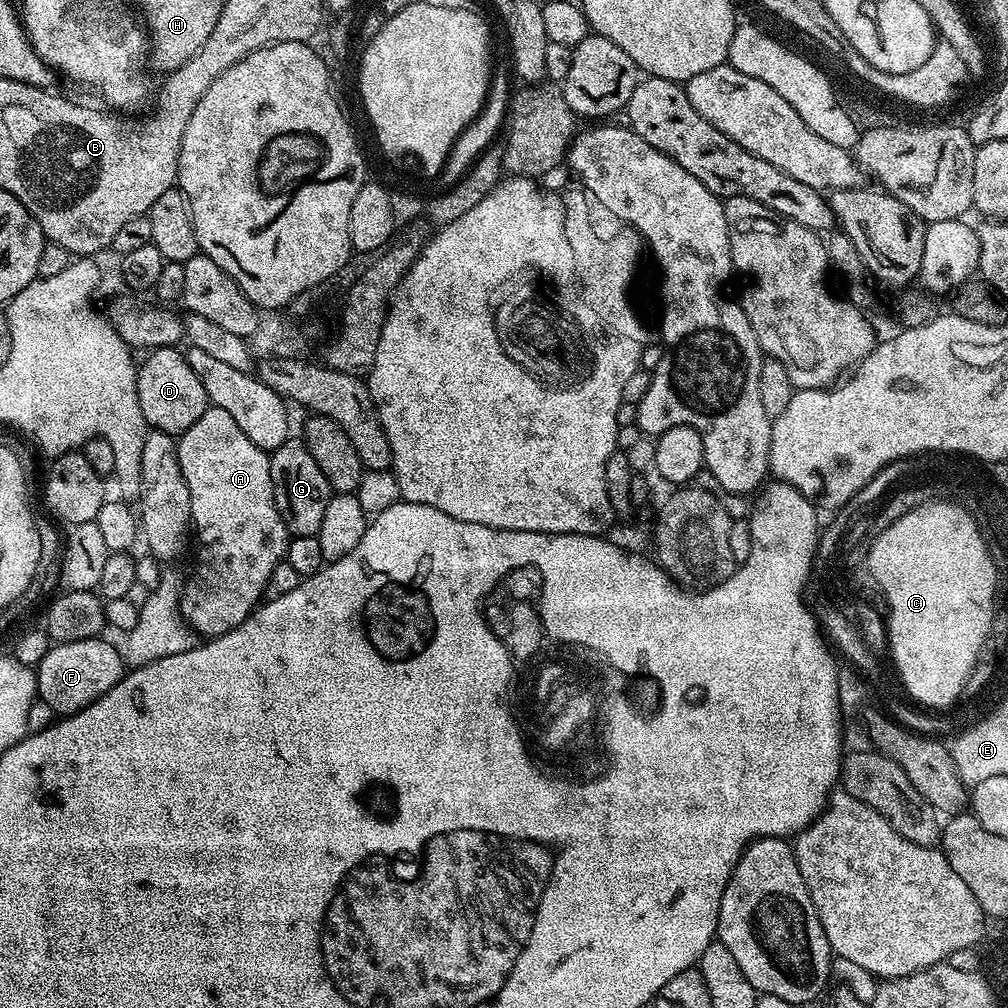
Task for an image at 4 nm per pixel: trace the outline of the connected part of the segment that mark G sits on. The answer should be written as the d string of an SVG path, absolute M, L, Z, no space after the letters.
M290 438L271 452L270 478L276 505L289 533L292 536L316 535L322 526L322 518L326 515L326 506L334 493L330 482L326 482L326 474L318 470L318 462L314 462L314 454L310 454L303 439Z

